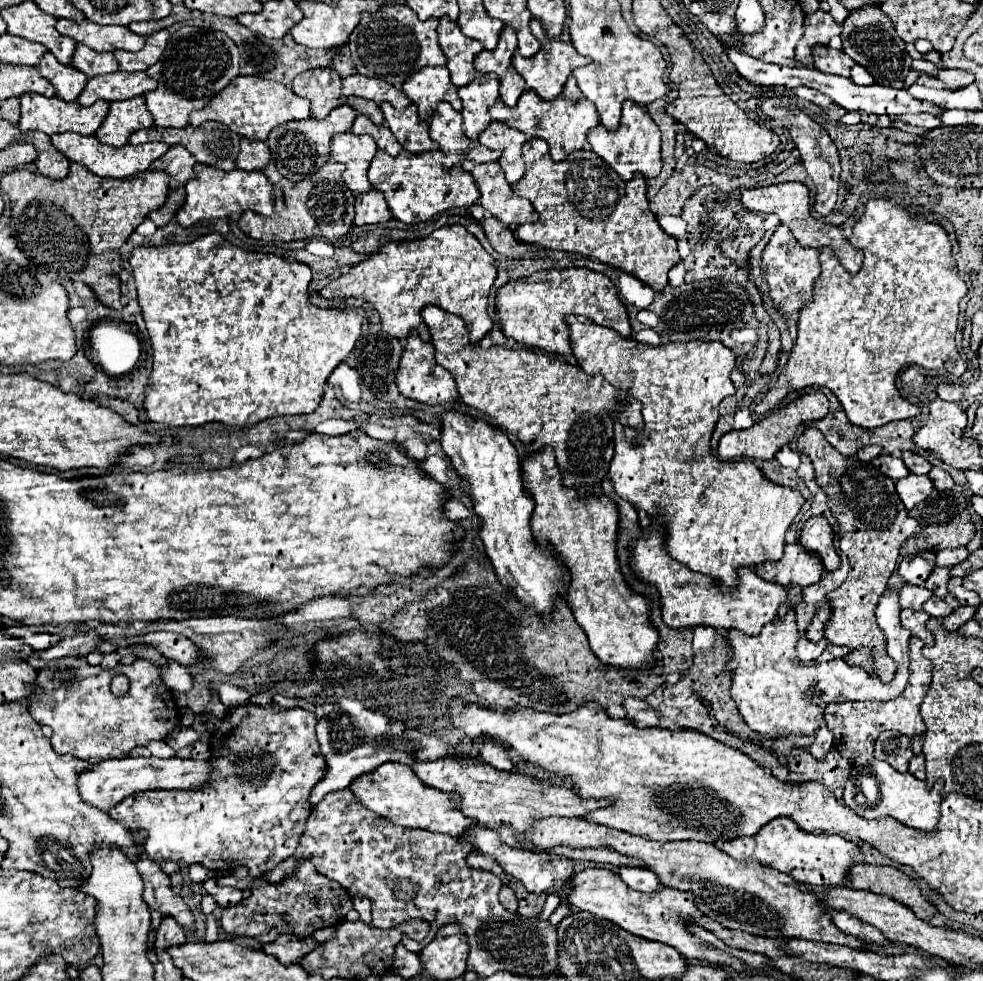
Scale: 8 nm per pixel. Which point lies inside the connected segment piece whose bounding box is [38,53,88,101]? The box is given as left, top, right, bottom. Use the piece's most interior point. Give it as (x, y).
(68, 82)

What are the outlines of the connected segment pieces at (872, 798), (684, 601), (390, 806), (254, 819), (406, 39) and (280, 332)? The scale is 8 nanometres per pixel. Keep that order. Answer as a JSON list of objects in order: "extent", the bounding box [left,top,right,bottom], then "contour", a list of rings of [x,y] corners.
[{"extent":[844,761,944,831],"contour":[[[874,761],[872,765],[864,765],[850,775],[850,779],[846,781],[844,805],[852,807],[852,811],[856,811],[864,819],[894,817],[908,827],[914,827],[920,831],[932,831],[940,817],[938,809],[942,803],[940,791],[943,786],[944,781],[939,779],[931,789],[928,789],[926,783],[918,781],[914,775],[898,773],[886,761]]]},{"extent":[632,523,788,635],"contour":[[[658,523],[650,525],[646,531],[642,531],[640,539],[634,541],[632,569],[636,571],[636,575],[640,575],[640,579],[658,587],[662,601],[662,619],[672,629],[706,625],[714,629],[738,629],[746,635],[758,635],[766,623],[776,619],[778,607],[788,599],[782,585],[764,581],[750,569],[738,571],[740,583],[736,589],[712,585],[712,579],[702,573],[690,571],[686,565],[678,563],[666,551],[662,551],[662,527],[658,527]]]},{"extent":[348,763,476,837],"contour":[[[382,763],[382,767],[376,767],[368,775],[360,775],[358,779],[354,779],[354,783],[348,789],[354,793],[358,803],[364,803],[366,809],[402,827],[416,827],[416,829],[426,829],[426,831],[458,837],[470,825],[476,823],[474,819],[466,819],[462,811],[458,809],[458,795],[442,793],[438,789],[430,789],[422,785],[420,779],[414,777],[414,771],[410,769],[410,765]]]},{"extent":[110,703,326,877],"contour":[[[246,703],[230,709],[210,739],[208,763],[214,767],[214,783],[210,787],[202,787],[202,791],[140,791],[114,807],[110,817],[122,821],[128,829],[142,829],[146,833],[144,849],[156,863],[164,859],[184,865],[200,863],[218,873],[232,873],[232,869],[244,865],[252,877],[260,877],[294,855],[304,821],[312,809],[306,799],[314,783],[324,777],[326,763],[314,735],[316,721],[316,715],[302,707],[286,709],[278,703]]]},{"extent":[348,3,446,87],"contour":[[[400,3],[382,5],[376,13],[362,13],[362,19],[348,41],[352,61],[360,75],[376,77],[394,87],[402,87],[402,83],[416,71],[428,65],[440,67],[446,63],[446,57],[438,45],[436,27],[438,19],[420,21],[408,5]]]},{"extent":[130,233,364,427],"contour":[[[210,233],[198,237],[192,243],[170,243],[162,247],[136,247],[130,257],[132,275],[138,291],[138,303],[142,307],[142,315],[146,321],[146,329],[150,333],[152,349],[154,349],[154,369],[150,375],[150,385],[146,391],[144,407],[148,419],[154,423],[162,423],[168,427],[188,425],[198,427],[208,421],[218,421],[230,427],[250,427],[274,415],[294,415],[294,413],[312,413],[324,393],[324,383],[328,375],[350,355],[356,341],[360,339],[360,327],[364,323],[362,309],[320,309],[308,301],[308,283],[312,279],[312,271],[308,265],[298,261],[286,261],[272,253],[252,253],[240,247],[230,245],[220,233]]]}]

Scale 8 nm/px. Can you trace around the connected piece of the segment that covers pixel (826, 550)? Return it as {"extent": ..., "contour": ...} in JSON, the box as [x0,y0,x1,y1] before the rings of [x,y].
{"extent":[798,517,840,571],"contour":[[[810,517],[802,527],[798,543],[806,551],[818,555],[826,571],[840,567],[840,555],[834,549],[834,531],[824,517]]]}

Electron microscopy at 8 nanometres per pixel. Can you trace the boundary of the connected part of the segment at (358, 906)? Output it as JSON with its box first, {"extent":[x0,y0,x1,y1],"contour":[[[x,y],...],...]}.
{"extent":[352,897,372,925],"contour":[[[354,897],[352,903],[354,903],[354,909],[360,913],[360,919],[366,925],[372,925],[372,919],[370,919],[370,899],[366,899],[366,897]]]}

